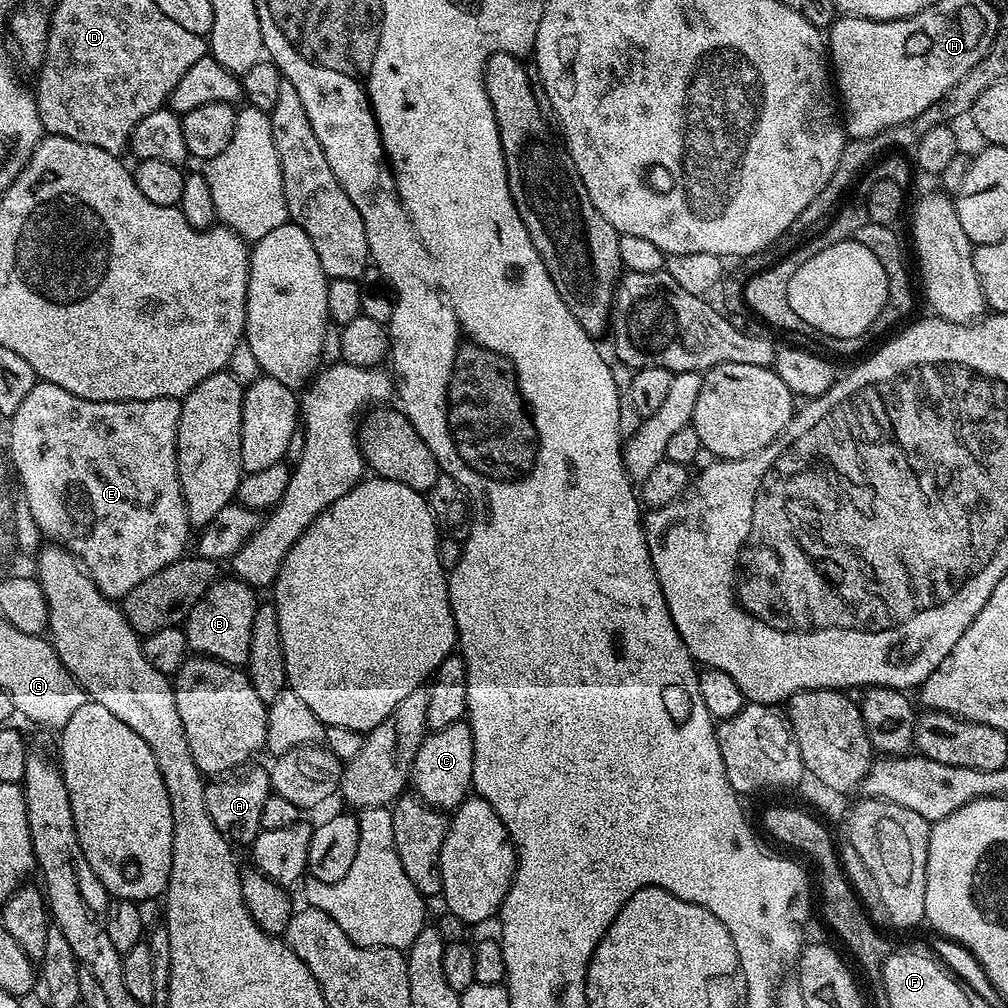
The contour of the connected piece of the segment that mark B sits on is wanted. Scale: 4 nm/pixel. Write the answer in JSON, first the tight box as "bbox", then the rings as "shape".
{"bbox":[182,579,258,665],"shape":[[[217,579],[188,612],[182,627],[188,635],[188,647],[193,653],[208,656],[223,664],[247,665],[250,654],[250,630],[254,626],[254,610],[258,603],[257,589],[245,580]]]}

